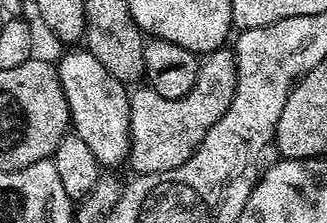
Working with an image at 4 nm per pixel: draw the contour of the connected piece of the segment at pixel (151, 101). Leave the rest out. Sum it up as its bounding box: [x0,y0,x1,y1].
[129,46,236,174]

